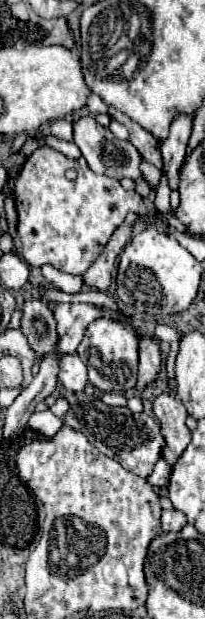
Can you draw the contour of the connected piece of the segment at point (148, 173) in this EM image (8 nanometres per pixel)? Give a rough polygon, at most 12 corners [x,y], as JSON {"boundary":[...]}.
{"boundary":[[142,159],[140,171],[152,191],[160,185],[160,169]]}

